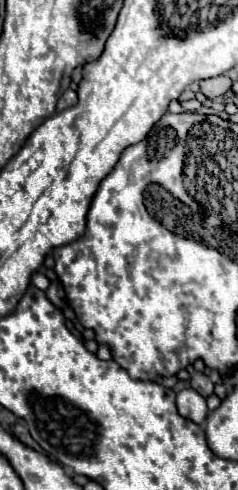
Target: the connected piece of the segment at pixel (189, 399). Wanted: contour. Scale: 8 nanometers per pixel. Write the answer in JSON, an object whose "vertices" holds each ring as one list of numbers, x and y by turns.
{"vertices":[[181,390,177,394,177,410,183,418,187,418,195,424,203,424,209,414,205,398,201,398,195,390]]}

